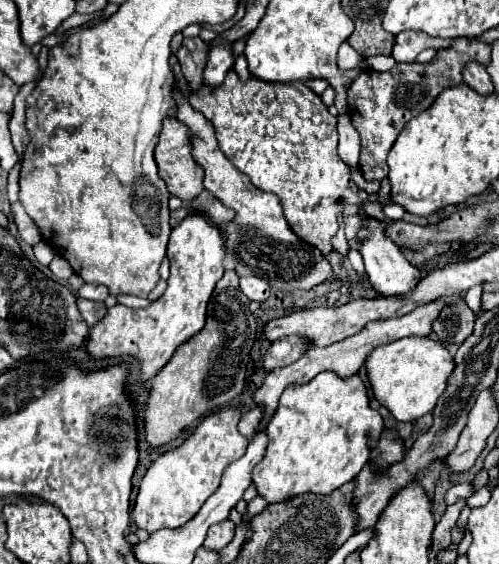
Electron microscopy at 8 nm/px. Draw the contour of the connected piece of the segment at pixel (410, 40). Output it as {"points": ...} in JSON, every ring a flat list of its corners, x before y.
{"points":[[403,31,401,35,397,35,393,57,397,63,413,63,423,49,427,47,443,49,449,45,453,45,453,39,437,39,437,37,425,35,423,31]]}

